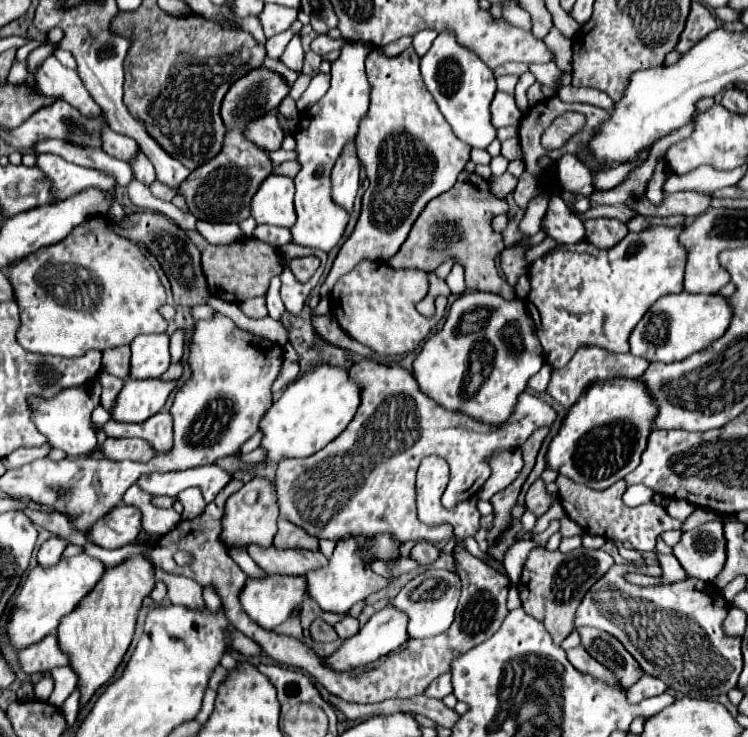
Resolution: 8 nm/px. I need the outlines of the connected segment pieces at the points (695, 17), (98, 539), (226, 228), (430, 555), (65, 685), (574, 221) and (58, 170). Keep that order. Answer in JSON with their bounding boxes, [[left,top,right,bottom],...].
[[676,2,718,54],[88,506,142,550],[196,222,244,244],[410,542,438,566],[48,665,78,708],[542,196,584,244],[36,154,116,200]]

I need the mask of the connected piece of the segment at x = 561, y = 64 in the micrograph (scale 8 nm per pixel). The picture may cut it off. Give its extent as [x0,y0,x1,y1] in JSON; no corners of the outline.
[544,28,572,72]

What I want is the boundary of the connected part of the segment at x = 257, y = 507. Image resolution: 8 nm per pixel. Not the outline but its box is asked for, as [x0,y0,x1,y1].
[220,478,278,554]

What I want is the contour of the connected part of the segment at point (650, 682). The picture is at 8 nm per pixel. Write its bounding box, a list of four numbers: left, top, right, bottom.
[628,674,668,702]

